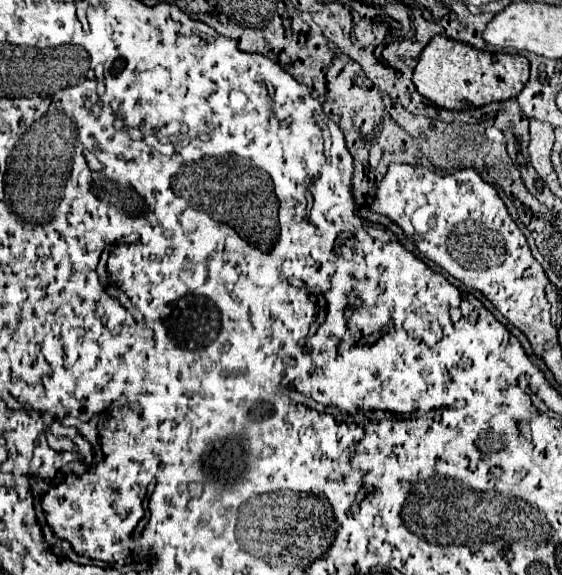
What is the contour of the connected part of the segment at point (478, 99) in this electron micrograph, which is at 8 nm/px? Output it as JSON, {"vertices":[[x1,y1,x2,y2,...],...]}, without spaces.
{"vertices":[[435,36,419,56,413,72,417,92,433,104,447,110,481,108,491,102,517,98,529,80,529,60,519,54,485,52,469,44,453,42,445,36]]}

